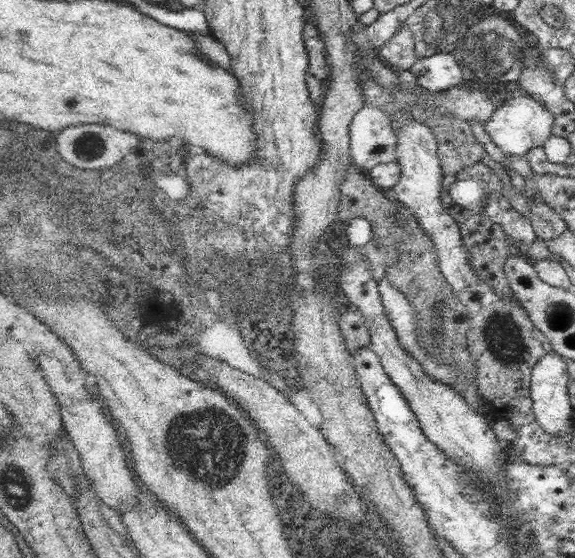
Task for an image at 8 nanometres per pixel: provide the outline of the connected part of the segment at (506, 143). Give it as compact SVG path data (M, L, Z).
M519 93L510 94L506 100L498 103L490 121L484 123L484 129L492 141L504 153L516 155L526 154L534 147L543 147L552 137L552 127L554 127L554 114L550 113L545 105L541 105L535 97L521 96Z

